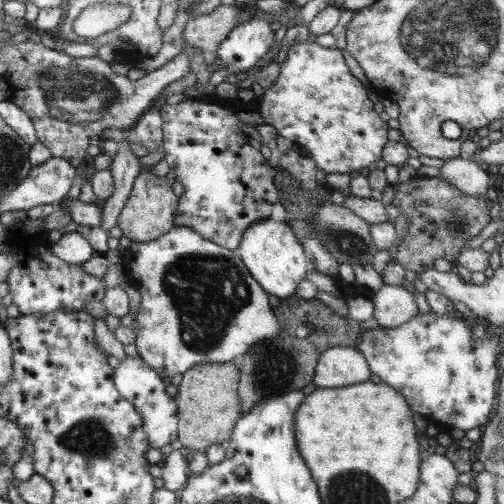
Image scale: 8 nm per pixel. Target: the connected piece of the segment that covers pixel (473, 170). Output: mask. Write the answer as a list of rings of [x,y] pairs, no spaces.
[[[470,157],[451,158],[439,168],[438,178],[469,196],[489,196],[489,176],[482,165]]]

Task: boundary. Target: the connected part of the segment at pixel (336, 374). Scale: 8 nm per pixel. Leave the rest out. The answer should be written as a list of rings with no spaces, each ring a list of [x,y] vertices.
[[[355,347],[324,350],[316,364],[313,382],[319,388],[339,388],[367,381],[371,376],[368,361]]]

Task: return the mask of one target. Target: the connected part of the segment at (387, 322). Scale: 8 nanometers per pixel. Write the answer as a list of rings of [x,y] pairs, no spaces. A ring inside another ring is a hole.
[[[381,285],[370,295],[370,301],[373,303],[372,317],[383,328],[403,325],[418,313],[411,293],[399,285]]]

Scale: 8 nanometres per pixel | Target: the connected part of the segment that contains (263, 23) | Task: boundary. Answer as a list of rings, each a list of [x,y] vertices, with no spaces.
[[[253,16],[241,26],[233,26],[225,40],[220,42],[216,50],[217,58],[223,68],[236,74],[244,70],[255,70],[257,60],[267,54],[273,33],[267,26],[269,20]]]

